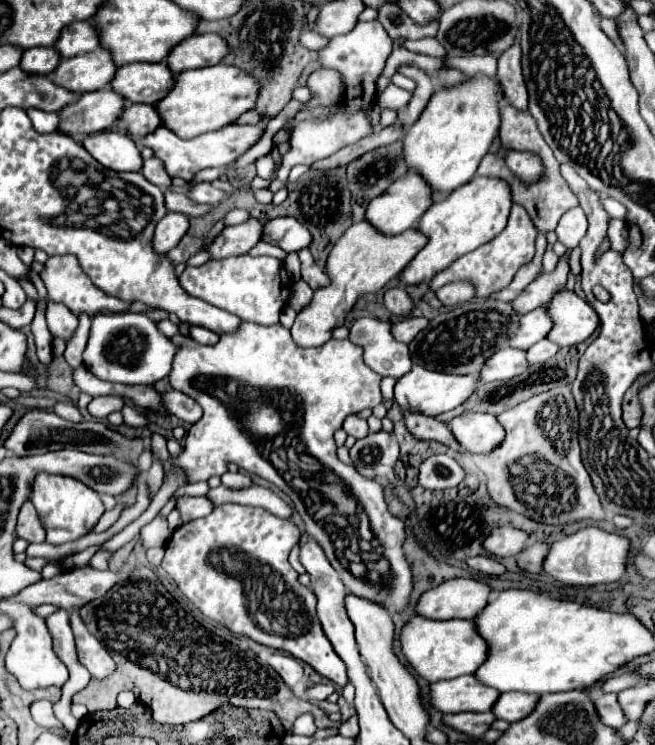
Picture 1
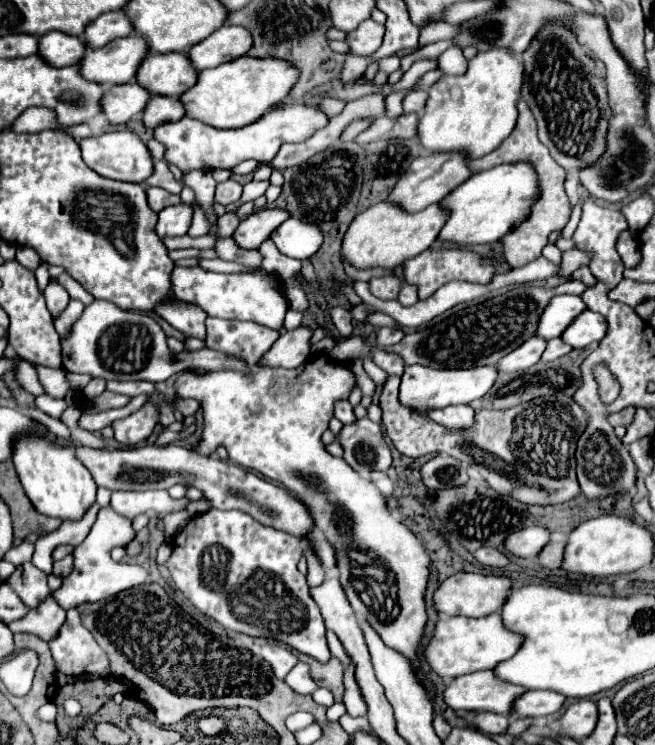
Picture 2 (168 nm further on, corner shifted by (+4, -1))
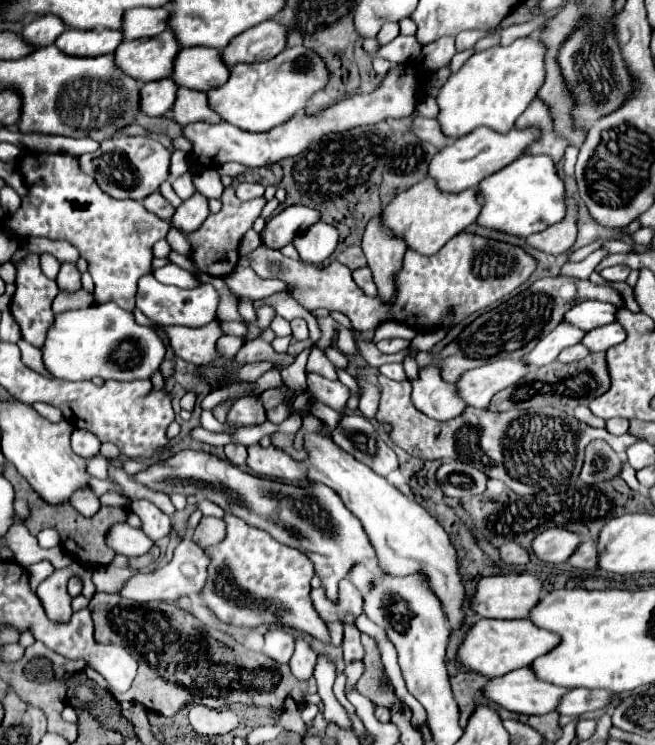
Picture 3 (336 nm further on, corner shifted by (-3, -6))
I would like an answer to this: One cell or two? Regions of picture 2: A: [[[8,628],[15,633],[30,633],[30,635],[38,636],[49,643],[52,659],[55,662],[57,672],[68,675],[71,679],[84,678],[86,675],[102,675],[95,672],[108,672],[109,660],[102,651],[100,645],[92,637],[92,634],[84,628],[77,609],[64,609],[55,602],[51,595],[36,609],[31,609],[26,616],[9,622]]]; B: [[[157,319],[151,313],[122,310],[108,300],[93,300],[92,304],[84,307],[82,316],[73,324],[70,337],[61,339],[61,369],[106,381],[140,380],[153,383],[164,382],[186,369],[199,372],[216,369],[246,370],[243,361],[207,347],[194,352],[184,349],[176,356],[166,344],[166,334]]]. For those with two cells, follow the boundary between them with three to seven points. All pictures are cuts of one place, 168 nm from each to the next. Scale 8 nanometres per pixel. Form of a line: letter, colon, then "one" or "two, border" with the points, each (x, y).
A: two, border (67, 611), (62, 626), (50, 643)
B: one

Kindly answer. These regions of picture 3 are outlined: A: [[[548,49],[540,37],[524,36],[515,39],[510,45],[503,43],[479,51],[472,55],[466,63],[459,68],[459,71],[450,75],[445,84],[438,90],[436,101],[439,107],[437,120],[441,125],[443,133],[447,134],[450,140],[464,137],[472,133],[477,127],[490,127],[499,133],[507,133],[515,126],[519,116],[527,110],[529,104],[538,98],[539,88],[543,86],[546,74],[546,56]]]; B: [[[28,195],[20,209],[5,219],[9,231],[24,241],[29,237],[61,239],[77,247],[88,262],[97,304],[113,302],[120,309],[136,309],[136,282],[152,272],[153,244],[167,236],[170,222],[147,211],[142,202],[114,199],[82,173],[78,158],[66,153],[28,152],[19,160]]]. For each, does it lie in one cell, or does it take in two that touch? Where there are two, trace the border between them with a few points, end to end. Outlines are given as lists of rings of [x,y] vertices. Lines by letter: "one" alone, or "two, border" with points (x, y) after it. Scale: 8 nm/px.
A: one
B: one

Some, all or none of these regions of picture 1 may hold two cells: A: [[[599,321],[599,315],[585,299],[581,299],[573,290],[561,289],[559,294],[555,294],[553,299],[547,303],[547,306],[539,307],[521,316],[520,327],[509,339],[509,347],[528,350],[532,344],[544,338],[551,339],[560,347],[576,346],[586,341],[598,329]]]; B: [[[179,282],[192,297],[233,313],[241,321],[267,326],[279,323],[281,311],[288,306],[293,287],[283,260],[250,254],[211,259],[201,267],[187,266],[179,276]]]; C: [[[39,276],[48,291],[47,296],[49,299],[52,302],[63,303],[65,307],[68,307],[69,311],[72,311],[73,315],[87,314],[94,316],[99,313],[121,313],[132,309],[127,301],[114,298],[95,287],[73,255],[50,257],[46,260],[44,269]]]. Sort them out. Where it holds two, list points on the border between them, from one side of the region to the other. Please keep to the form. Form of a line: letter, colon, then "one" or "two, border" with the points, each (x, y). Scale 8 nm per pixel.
A: two, border (547, 306), (546, 309), (552, 321), (551, 329), (546, 335), (547, 337)
B: one
C: one

